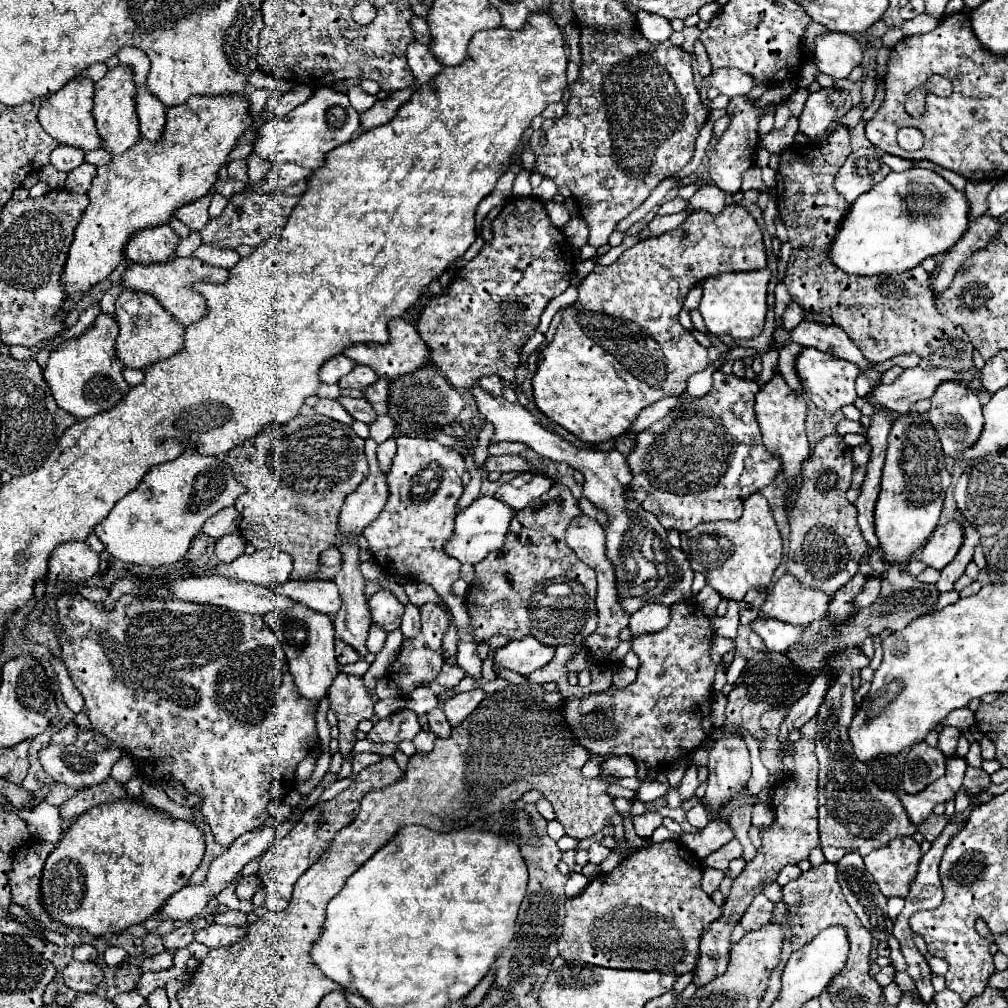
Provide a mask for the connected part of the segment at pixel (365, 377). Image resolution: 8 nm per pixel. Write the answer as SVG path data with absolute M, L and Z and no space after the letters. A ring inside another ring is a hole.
M356 365L348 375L344 375L338 381L338 387L342 387L342 389L346 389L346 387L350 387L350 389L366 389L376 379L378 379L378 375L368 365Z

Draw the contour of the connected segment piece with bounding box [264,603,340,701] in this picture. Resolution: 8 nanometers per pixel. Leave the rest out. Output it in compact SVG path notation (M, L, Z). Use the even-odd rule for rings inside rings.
M296 603L292 611L286 611L286 613L272 611L264 615L264 623L278 635L300 695L314 701L320 701L322 697L326 697L328 687L332 685L332 679L340 671L340 665L334 657L334 625L330 615L322 615L318 611L312 611Z

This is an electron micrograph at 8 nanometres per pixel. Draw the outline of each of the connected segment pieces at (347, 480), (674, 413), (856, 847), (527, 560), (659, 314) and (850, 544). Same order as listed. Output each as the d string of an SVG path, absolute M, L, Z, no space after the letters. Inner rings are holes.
M310 415L284 423L268 425L256 437L246 439L226 455L238 483L246 487L246 495L236 499L236 509L242 515L240 533L256 549L280 549L294 557L292 579L306 579L306 575L320 569L320 553L336 543L336 521L340 507L348 493L368 477L368 463L364 455L364 439L360 439L350 425L336 423L322 415Z
M714 371L714 385L704 397L682 399L666 417L638 433L636 447L632 455L626 457L632 471L626 497L636 499L644 511L654 513L666 529L676 529L678 533L686 533L704 521L736 521L742 515L744 499L770 485L780 471L780 459L762 445L760 427L754 415L754 397L758 389L760 385L756 381Z
M852 647L844 653L840 653L838 657L834 657L828 663L830 667L836 667L838 675L834 685L828 689L824 703L818 709L818 733L816 733L816 755L820 761L820 781L818 781L818 821L820 821L820 845L822 845L822 853L826 857L828 863L836 863L844 853L848 851L858 851L860 855L868 855L874 849L886 847L894 837L902 837L902 835L914 835L918 831L916 825L912 825L912 821L908 823L908 813L904 811L904 805L900 803L898 795L890 789L882 789L878 787L870 777L868 777L868 769L866 763L860 763L856 759L856 755L852 755L852 743L848 739L848 727L852 723L854 717L854 689L852 689L852 671L854 669L862 669L870 665L870 659L866 655L862 655L858 651L858 647Z
M554 483L550 491L514 515L504 547L488 553L486 559L474 565L476 579L470 585L466 605L472 617L474 637L478 641L488 641L492 635L506 635L508 639L522 639L524 635L532 635L546 645L558 647L582 643L596 631L596 573L576 557L564 539L568 523L576 519L576 515L582 515L578 499L574 499L568 487Z
M728 205L720 215L694 211L678 229L636 243L608 267L596 265L578 287L576 303L564 309L552 343L540 351L540 363L532 381L538 409L584 443L602 443L622 435L644 407L664 397L682 395L688 377L708 367L706 347L678 323L686 293L696 283L718 273L764 267L762 231L740 205Z
M836 433L820 439L802 465L800 491L788 509L790 543L786 565L788 573L800 579L804 587L836 593L858 573L860 559L868 553L868 543L856 521L858 511L846 499L852 469L852 447Z

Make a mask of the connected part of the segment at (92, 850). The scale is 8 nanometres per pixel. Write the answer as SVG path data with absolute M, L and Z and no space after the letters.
M126 797L126 799L118 801L118 803L104 803L102 807L92 807L86 813L82 813L80 819L76 819L68 827L68 831L64 831L62 841L48 855L46 865L44 865L44 875L42 875L42 903L44 903L44 907L46 907L46 911L48 911L48 915L52 919L62 921L70 929L86 929L94 937L98 937L98 935L110 935L110 933L120 933L120 931L128 929L130 925L138 925L138 923L150 919L150 915L154 915L164 905L164 901L170 895L174 895L176 891L180 891L182 887L186 887L188 881L190 881L190 875L198 869L202 857L204 857L204 833L202 833L200 827L196 827L196 823L184 821L184 819L174 819L170 813L160 811L160 809L156 809L152 805L144 805L140 799Z

